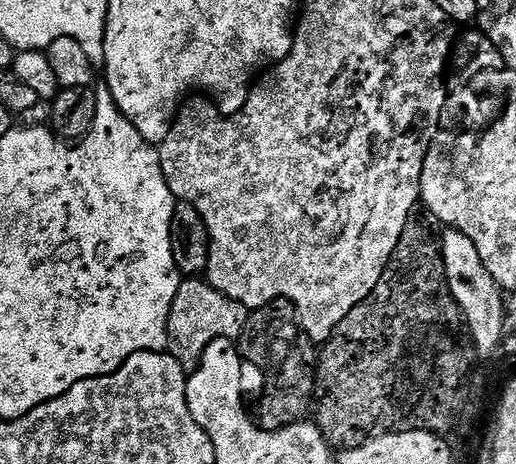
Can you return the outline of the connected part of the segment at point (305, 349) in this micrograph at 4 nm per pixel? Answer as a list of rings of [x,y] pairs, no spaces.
[[[284,298],[263,306],[261,310],[253,310],[248,315],[248,323],[238,339],[240,357],[249,367],[257,366],[264,377],[264,395],[254,410],[254,421],[261,430],[285,430],[300,421],[296,419],[296,398],[314,398],[316,393],[316,363],[318,361],[318,346],[308,339],[304,329],[300,327],[300,319],[296,316],[294,304]]]

